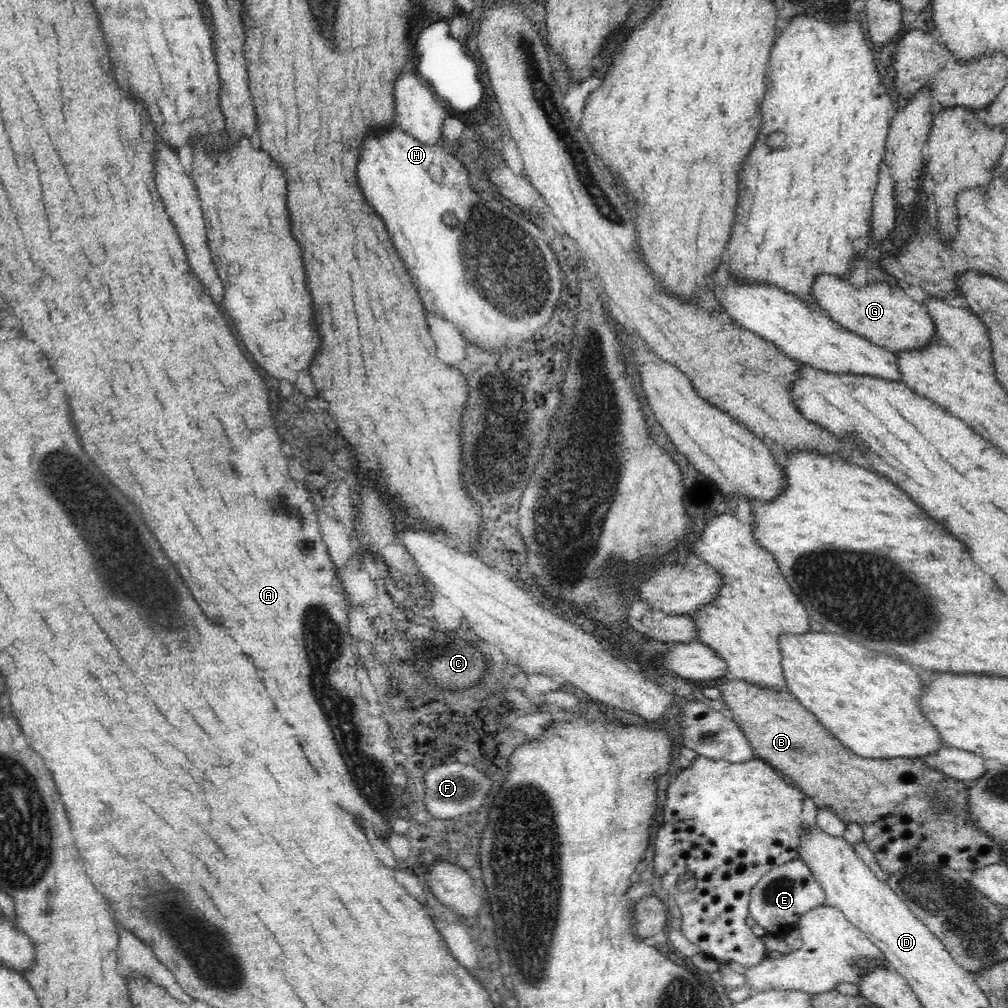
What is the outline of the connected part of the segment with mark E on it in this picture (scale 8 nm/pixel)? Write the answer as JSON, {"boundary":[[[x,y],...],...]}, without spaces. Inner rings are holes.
{"boundary":[[[800,859],[775,866],[760,878],[750,893],[749,915],[767,934],[775,935],[784,928],[790,929],[800,917],[818,905],[824,905],[826,893],[814,878],[810,867]]]}

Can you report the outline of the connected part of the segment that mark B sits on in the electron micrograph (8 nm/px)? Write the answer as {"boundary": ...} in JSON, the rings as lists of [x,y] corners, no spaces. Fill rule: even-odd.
{"boundary":[[[724,676],[717,679],[715,687],[722,692],[723,700],[726,702],[728,708],[726,712],[729,713],[731,719],[743,730],[746,739],[752,745],[756,758],[766,761],[782,775],[786,774],[786,776],[790,776],[792,785],[800,789],[806,796],[809,796],[816,803],[818,808],[831,808],[846,825],[859,824],[863,828],[864,844],[872,850],[877,859],[877,863],[884,871],[893,873],[914,863],[926,863],[935,867],[948,867],[958,872],[965,873],[966,871],[984,868],[985,866],[990,866],[990,864],[1001,862],[1000,854],[1002,848],[1004,848],[1003,843],[996,841],[994,838],[990,838],[983,830],[975,828],[973,822],[969,820],[969,810],[967,810],[967,806],[969,805],[967,804],[967,790],[969,788],[967,788],[967,782],[954,780],[946,776],[943,772],[926,766],[925,762],[923,762],[920,757],[913,759],[904,757],[891,759],[862,758],[854,754],[851,750],[844,748],[842,743],[840,743],[831,732],[826,732],[826,730],[822,728],[822,725],[814,718],[814,715],[811,714],[810,711],[804,710],[804,707],[799,702],[786,699],[782,694],[772,691],[770,688],[743,680],[728,680]]]}

